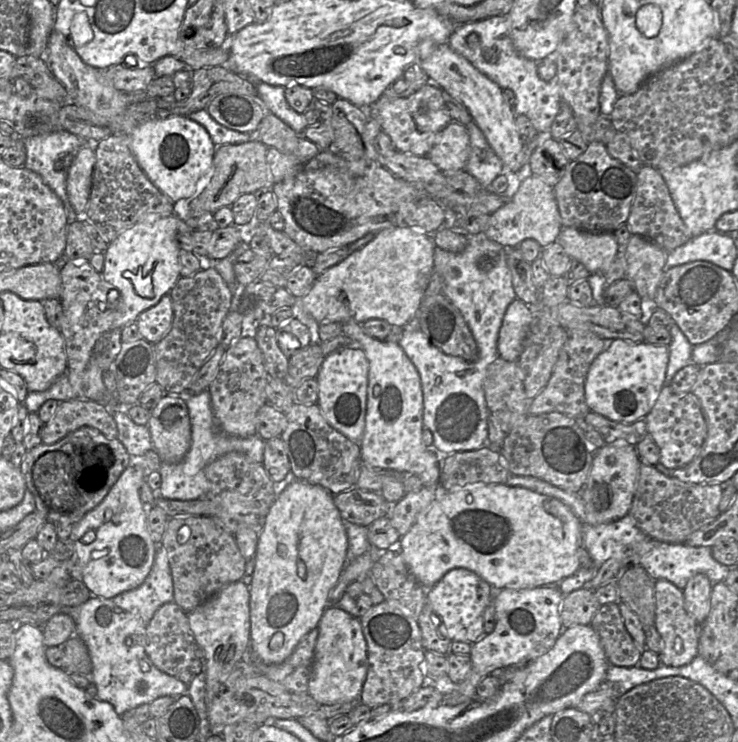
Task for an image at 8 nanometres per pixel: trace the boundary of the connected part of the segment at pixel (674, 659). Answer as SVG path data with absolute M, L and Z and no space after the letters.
M667 580L655 581L655 628L663 639L664 647L659 653L661 664L680 667L690 663L698 655L700 625L688 614L684 605L683 590Z

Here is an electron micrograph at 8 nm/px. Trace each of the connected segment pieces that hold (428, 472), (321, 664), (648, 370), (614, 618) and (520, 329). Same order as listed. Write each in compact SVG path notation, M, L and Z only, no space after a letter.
M356 321L342 322L343 334L361 344L369 361L369 385L365 430L360 442L361 460L373 468L409 472L417 476L423 486L437 487L440 484L440 469L436 448L427 447L422 440L423 390L419 372L397 342L376 339L365 333Z
M327 607L318 624L308 692L320 705L359 703L368 672L367 643L360 618L336 607Z
M613 339L587 373L585 399L590 411L621 423L645 419L664 387L668 361L667 345Z
M617 603L601 605L590 623L610 665L638 665L642 651L625 628Z
M516 298L508 306L499 330L497 349L506 361L517 361L534 318L531 308Z

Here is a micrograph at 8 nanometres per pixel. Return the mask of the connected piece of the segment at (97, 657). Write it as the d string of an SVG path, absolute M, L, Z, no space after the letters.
M157 544L151 571L139 587L120 593L113 598L92 595L79 606L56 607L56 610L51 612L51 617L56 614L67 614L73 619L75 634L85 642L92 660L93 669L89 677L90 683L95 684L97 688L96 698L110 703L119 716L142 704L150 704L159 697L179 697L186 694L188 690L188 685L181 682L176 676L159 670L151 662L144 649L145 632L150 620L163 604L172 601L174 601L173 579L167 552L162 544Z

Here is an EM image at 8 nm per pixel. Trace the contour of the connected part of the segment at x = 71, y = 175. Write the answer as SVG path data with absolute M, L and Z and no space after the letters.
M88 143L76 152L68 170L67 195L77 215L84 215L90 196L95 162L94 144Z

